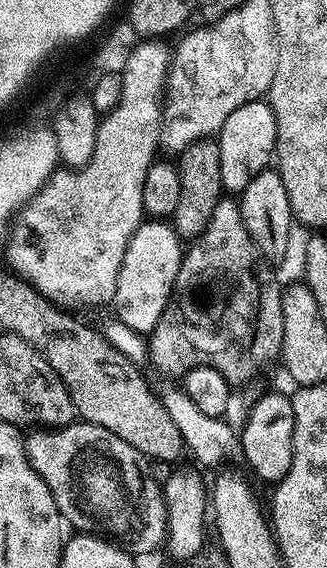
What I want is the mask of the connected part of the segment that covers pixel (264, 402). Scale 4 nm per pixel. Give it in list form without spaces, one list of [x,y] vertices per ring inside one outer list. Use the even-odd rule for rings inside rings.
[[[268,392],[257,398],[248,408],[248,417],[238,432],[238,448],[244,451],[244,460],[252,467],[252,472],[268,486],[279,484],[290,470],[294,458],[294,406],[291,395]]]

